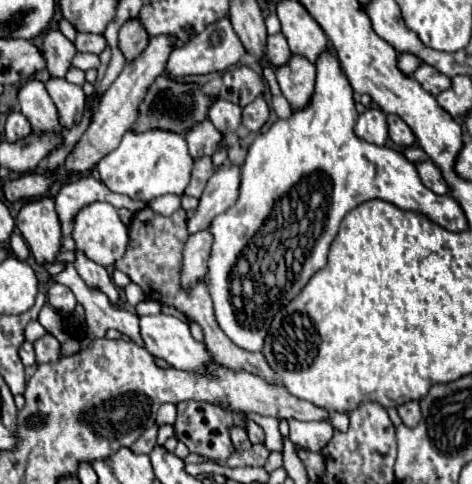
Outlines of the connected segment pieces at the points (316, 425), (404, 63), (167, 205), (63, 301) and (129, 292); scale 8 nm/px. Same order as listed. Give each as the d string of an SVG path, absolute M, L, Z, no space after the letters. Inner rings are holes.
M290 418L288 420L290 426L290 440L296 442L300 448L312 450L312 452L320 452L330 436L334 434L334 428L328 422L300 422Z
M400 54L398 56L398 68L402 68L402 72L406 72L408 76L414 72L414 68L418 68L420 60L414 54Z
M166 194L166 196L154 198L148 204L154 204L156 212L162 212L164 216L170 216L172 212L176 212L180 208L180 200L182 200L182 196L178 196L178 194Z
M52 284L50 290L48 290L48 302L60 310L60 312L66 312L66 314L72 314L72 310L76 308L76 298L72 294L72 290L68 286L62 286L62 284Z
M128 284L124 288L124 292L126 292L126 300L128 300L130 306L136 306L140 300L144 300L144 292L142 292L142 288L138 284Z

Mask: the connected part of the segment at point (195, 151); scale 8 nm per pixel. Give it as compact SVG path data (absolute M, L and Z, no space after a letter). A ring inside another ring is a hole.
M208 118L186 132L186 142L192 158L210 156L210 152L218 148L218 140L222 140L222 134L214 128L214 124L210 124Z

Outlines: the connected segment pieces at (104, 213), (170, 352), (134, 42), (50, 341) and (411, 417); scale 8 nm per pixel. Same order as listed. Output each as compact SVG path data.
M94 202L94 204L86 206L84 210L80 210L74 220L72 236L76 240L76 248L82 248L82 252L86 252L86 256L90 260L98 262L100 266L112 266L114 262L118 262L126 254L128 228L120 220L118 210L108 202Z
M156 314L156 316L140 316L140 336L144 340L146 350L156 356L162 358L164 362L168 362L174 368L186 368L190 372L206 372L206 362L212 360L208 348L204 346L204 342L196 342L190 336L190 328L186 322L182 322L176 316L170 314Z
M132 18L132 20L126 20L120 28L120 34L118 34L118 42L120 42L120 50L122 54L126 56L126 60L134 60L150 42L150 36L146 32L146 28L142 26L140 18Z
M44 334L34 342L34 352L36 360L42 362L54 362L60 358L60 342L52 334Z
M414 400L398 406L398 414L400 414L402 422L404 422L406 426L410 426L410 428L414 428L414 426L420 422L420 406L418 406L418 402L414 402Z

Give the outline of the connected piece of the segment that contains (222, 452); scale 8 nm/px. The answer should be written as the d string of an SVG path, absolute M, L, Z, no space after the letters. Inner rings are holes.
M182 402L178 404L178 418L174 424L176 438L188 446L190 452L208 456L208 459L225 460L234 452L232 440L230 440L230 430L234 426L244 428L248 422L248 416L244 412L230 412L214 404L204 404L204 402Z

